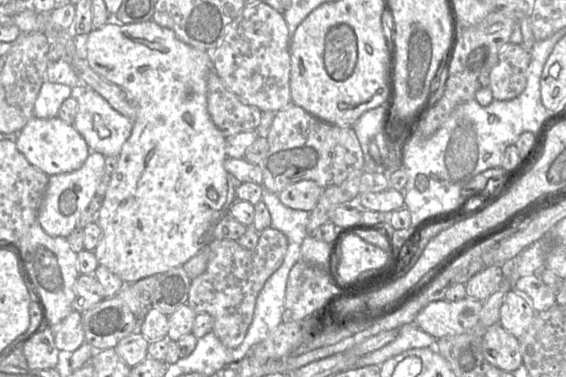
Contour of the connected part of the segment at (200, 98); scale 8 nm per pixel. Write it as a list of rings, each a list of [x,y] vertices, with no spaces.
[[[153,20],[123,25],[106,23],[101,28],[93,29],[80,41],[91,69],[105,80],[129,91],[138,103],[138,114],[133,121],[131,135],[122,146],[117,168],[111,174],[103,204],[98,212],[97,223],[102,229],[102,237],[93,250],[100,265],[109,268],[124,283],[133,283],[142,278],[183,266],[204,246],[207,246],[214,239],[213,231],[217,223],[226,214],[229,214],[232,204],[237,200],[236,189],[240,183],[224,168],[224,162],[227,158],[226,137],[213,123],[207,108],[207,75],[212,70],[211,51],[200,50],[182,42],[171,29],[162,27]]]

